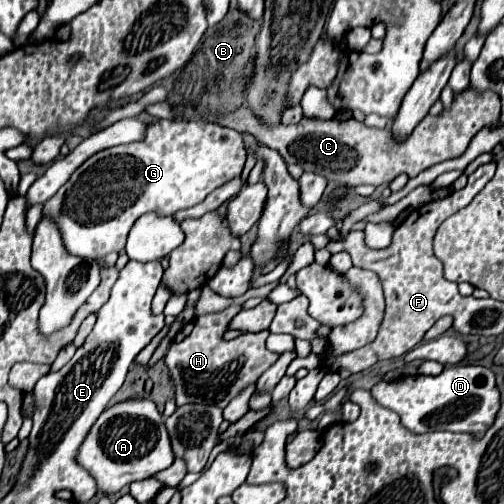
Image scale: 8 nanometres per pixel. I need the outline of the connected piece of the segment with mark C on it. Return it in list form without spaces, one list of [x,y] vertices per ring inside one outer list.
[[[472,87],[466,93],[454,97],[450,109],[444,109],[438,117],[424,117],[420,125],[412,131],[412,137],[404,143],[392,141],[388,129],[374,129],[356,119],[314,119],[304,117],[296,125],[278,125],[278,127],[264,127],[260,125],[258,117],[244,105],[242,109],[216,119],[216,123],[230,127],[234,131],[248,131],[252,133],[258,143],[264,143],[276,149],[286,163],[300,165],[304,171],[320,173],[328,181],[340,185],[382,185],[396,179],[400,173],[408,177],[416,177],[420,171],[428,169],[446,159],[460,157],[464,149],[468,149],[472,137],[486,125],[494,125],[500,117],[500,97],[494,91],[476,93]]]

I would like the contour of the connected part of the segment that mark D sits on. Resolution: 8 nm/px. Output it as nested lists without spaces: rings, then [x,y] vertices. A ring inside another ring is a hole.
[[[446,365],[444,371],[436,377],[432,375],[402,375],[394,381],[380,381],[370,389],[372,397],[378,405],[392,409],[398,413],[400,423],[412,433],[428,433],[428,429],[444,429],[444,431],[464,431],[482,435],[494,421],[496,411],[500,407],[500,393],[494,383],[494,373],[482,365]]]

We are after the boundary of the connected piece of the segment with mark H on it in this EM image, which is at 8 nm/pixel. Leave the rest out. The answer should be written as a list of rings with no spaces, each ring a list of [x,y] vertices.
[[[230,305],[220,313],[212,313],[212,317],[202,315],[194,317],[172,341],[166,353],[166,365],[174,379],[176,405],[184,403],[204,403],[226,407],[236,395],[240,395],[248,385],[256,383],[258,377],[276,363],[278,353],[266,349],[266,339],[270,331],[260,333],[242,333],[232,341],[222,341],[220,333],[226,331],[230,319],[240,311],[240,305]]]

